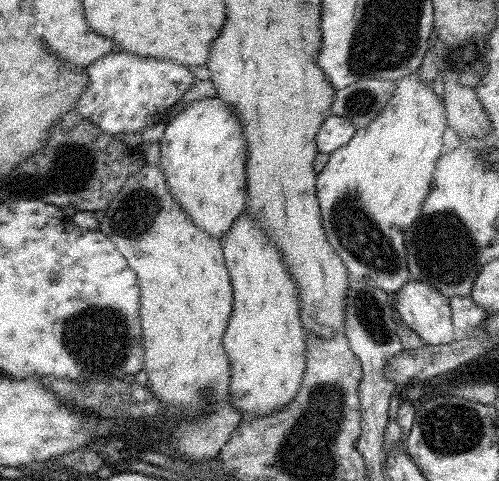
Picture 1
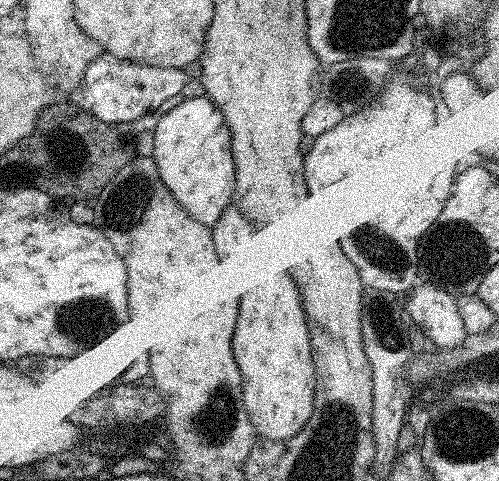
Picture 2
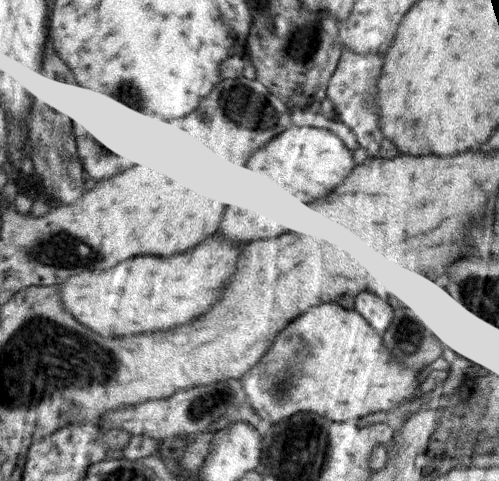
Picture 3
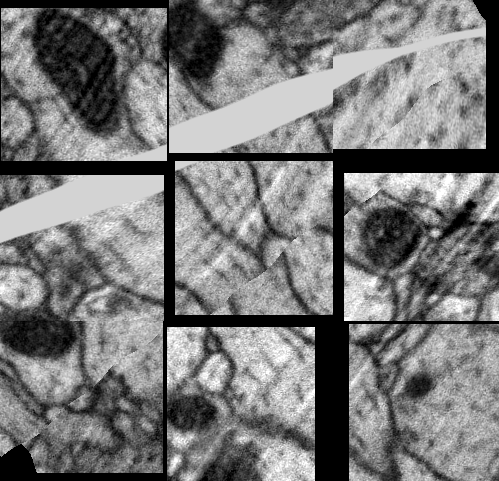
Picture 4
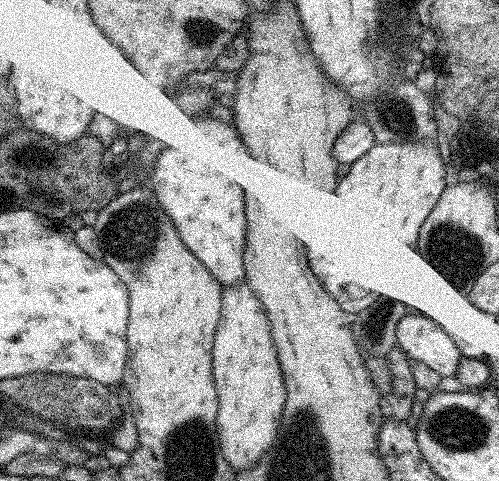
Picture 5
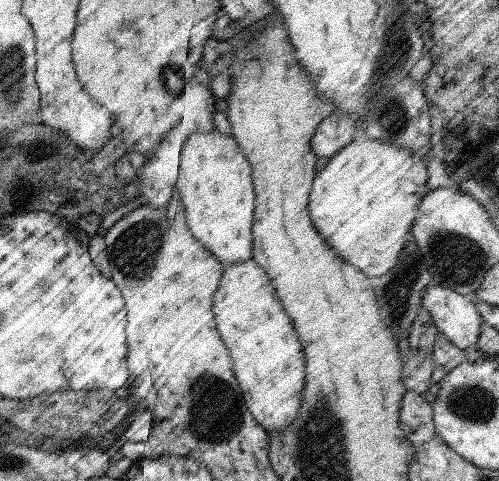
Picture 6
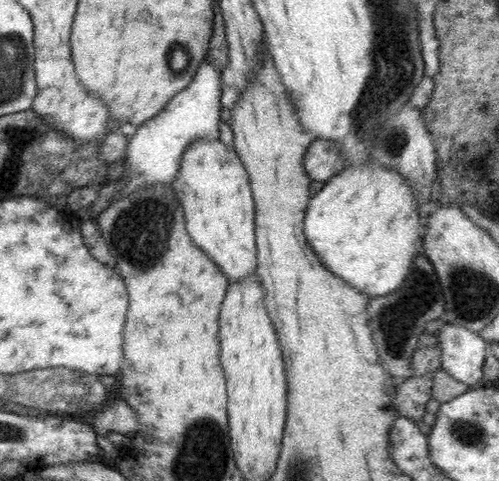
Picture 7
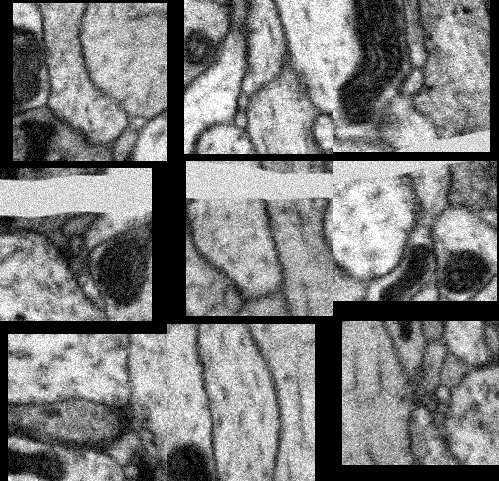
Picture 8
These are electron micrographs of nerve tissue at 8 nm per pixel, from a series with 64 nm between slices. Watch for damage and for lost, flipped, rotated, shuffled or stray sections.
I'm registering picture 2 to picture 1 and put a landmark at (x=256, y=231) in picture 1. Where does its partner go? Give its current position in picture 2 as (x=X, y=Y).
(x=244, y=209)

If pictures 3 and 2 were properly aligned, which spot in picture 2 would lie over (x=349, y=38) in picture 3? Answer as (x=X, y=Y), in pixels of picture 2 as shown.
(x=70, y=94)

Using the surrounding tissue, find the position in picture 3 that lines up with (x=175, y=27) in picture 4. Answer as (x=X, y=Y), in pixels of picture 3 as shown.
(x=41, y=260)

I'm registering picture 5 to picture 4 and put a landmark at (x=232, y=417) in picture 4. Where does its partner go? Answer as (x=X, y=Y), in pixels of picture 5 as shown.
(x=359, y=87)

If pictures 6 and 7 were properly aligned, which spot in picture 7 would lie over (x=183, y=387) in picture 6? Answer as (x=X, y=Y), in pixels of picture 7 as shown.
(x=177, y=423)

